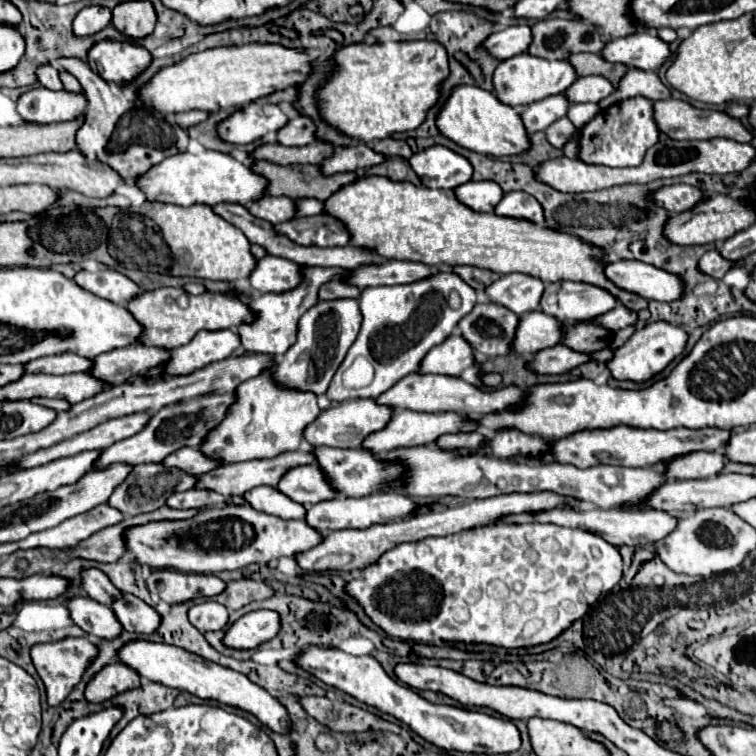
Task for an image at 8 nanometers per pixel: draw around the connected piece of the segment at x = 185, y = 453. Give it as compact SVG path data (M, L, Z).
M181 448L181 450L173 452L171 456L167 456L163 460L163 464L169 468L175 466L179 470L201 476L203 472L211 472L211 468L223 466L223 460L211 460L211 456L203 456L203 452L199 452L199 448Z

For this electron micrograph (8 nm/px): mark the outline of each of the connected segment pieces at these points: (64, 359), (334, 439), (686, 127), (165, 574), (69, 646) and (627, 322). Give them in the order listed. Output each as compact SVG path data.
M65 352L65 354L59 354L59 356L45 356L45 358L39 358L39 360L31 360L25 368L27 368L27 372L43 372L43 374L89 372L93 368L93 360Z
M355 398L355 400L345 400L339 404L331 404L327 410L323 410L315 422L311 422L303 436L311 446L337 446L337 448L359 448L363 440L373 434L383 430L391 416L393 408L387 408L383 404L377 404L373 398Z
M659 100L655 102L655 120L661 132L669 134L669 138L673 140L709 140L709 138L731 138L737 142L751 142L753 140L753 132L747 130L737 118L729 116L727 112L719 112L719 110L701 110L691 106L685 100Z
M153 570L147 578L149 592L167 604L179 604L193 598L211 598L225 590L225 582L215 574L189 574L179 570Z
M65 638L59 642L47 642L47 644L35 644L31 648L31 660L35 664L35 670L39 674L39 678L45 684L47 690L47 704L49 706L59 706L69 692L75 688L75 684L81 680L85 668L89 666L89 662L95 658L97 648L93 642L89 642L87 638Z
M617 304L611 312L607 312L607 314L603 314L603 316L597 316L595 322L601 324L601 326L605 326L605 328L611 330L611 332L617 332L617 330L621 330L621 328L639 324L639 316L637 316L635 310L629 310L627 306Z

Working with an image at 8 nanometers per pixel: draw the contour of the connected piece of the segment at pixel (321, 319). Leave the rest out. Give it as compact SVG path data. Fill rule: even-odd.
M345 298L315 304L301 316L297 342L279 358L279 364L273 372L273 380L287 390L315 392L315 396L325 394L347 350L355 342L359 328L361 328L361 312L357 300Z

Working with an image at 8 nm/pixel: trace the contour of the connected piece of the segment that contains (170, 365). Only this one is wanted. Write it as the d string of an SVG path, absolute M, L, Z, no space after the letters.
M201 330L189 344L183 344L173 350L173 356L163 368L163 378L171 376L187 376L195 370L205 368L211 362L225 360L241 346L239 336L233 330L217 330L207 332Z

